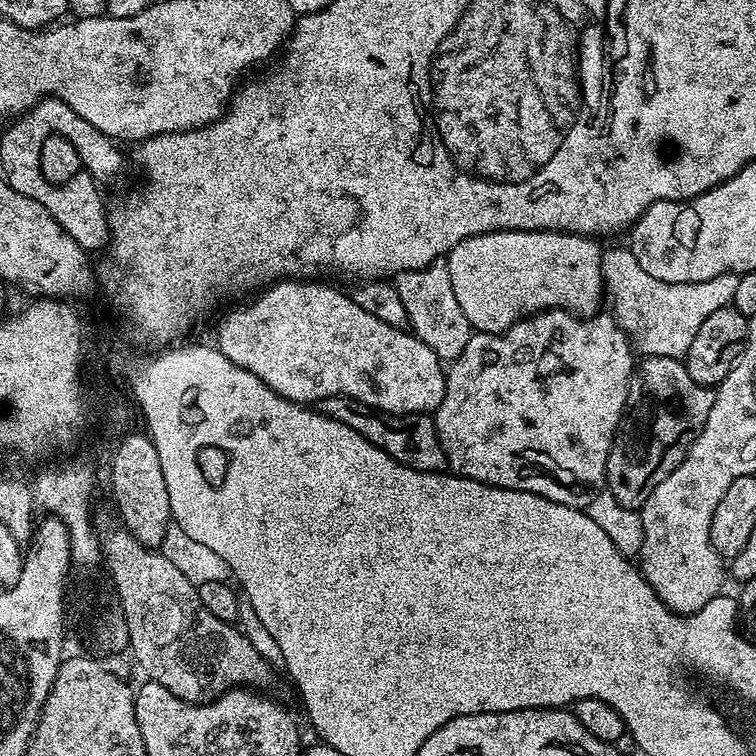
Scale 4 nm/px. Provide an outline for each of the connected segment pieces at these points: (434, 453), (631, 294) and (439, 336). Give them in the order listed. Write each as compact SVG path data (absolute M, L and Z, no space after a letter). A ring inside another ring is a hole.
M331 396L316 401L315 411L326 418L334 418L334 422L342 422L342 426L350 426L350 430L358 430L366 442L374 442L390 458L402 462L419 472L443 472L446 468L446 454L442 450L442 442L438 442L438 430L435 419L423 412L406 414L405 416L389 416L387 412L378 412L376 409L358 402L354 398L345 396Z
M629 247L606 248L601 251L600 273L603 285L609 288L614 300L613 313L619 326L628 334L635 351L642 356L666 356L683 359L688 354L690 343L699 326L710 318L714 311L729 307L736 293L740 276L734 272L720 274L706 282L668 283L651 277L643 270Z
M438 259L433 264L428 264L418 270L401 272L394 280L398 290L398 298L402 298L402 306L406 306L408 328L442 362L451 362L466 350L466 342L474 334L474 329L462 314L462 306L458 306L458 298L454 294L454 286L450 286L450 270L443 259Z

